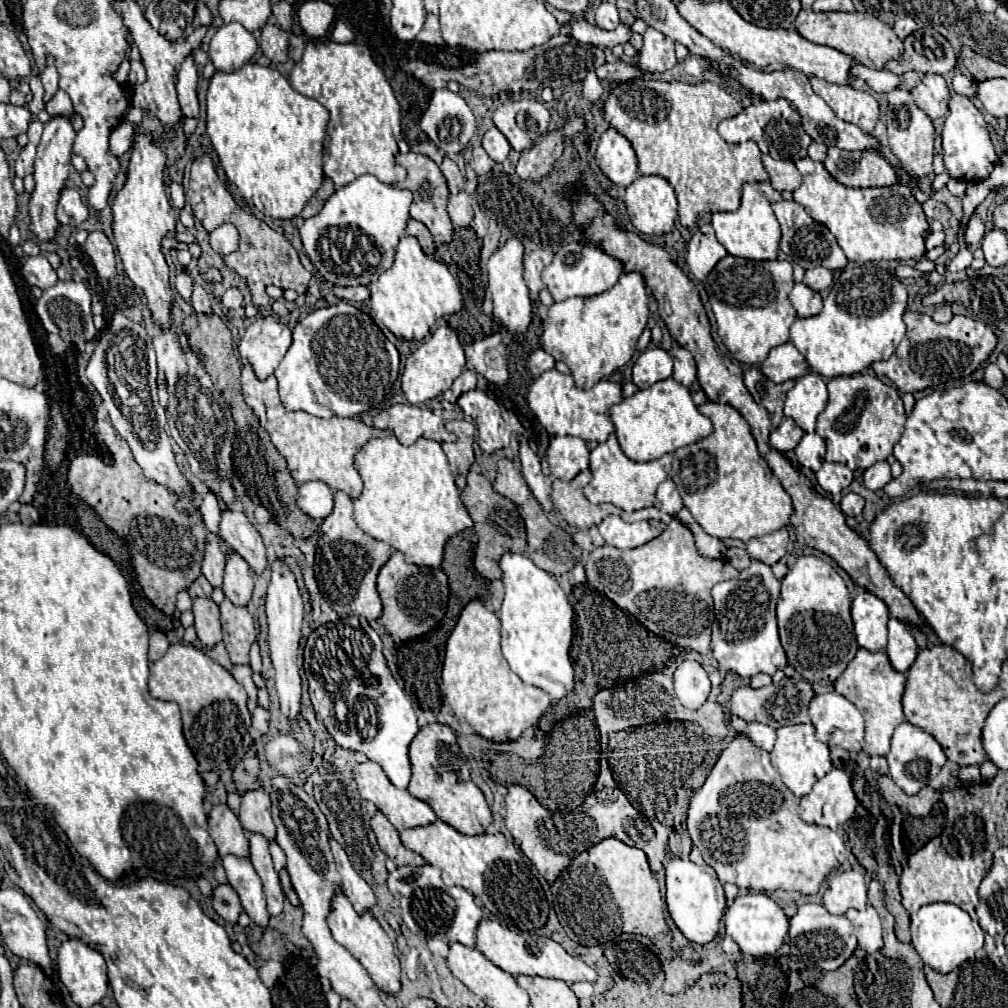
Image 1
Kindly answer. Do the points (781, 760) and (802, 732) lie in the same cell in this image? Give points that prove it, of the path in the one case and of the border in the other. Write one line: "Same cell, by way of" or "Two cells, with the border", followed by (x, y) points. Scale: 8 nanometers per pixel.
Same cell, by way of (784, 743)

